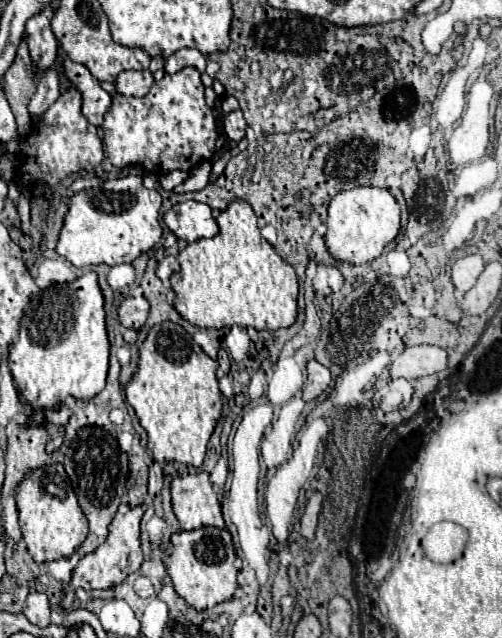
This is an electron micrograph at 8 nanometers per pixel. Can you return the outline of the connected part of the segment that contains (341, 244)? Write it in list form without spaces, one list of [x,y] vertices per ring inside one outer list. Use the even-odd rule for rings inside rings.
[[[355,187],[349,191],[341,191],[331,199],[327,209],[325,245],[335,261],[363,265],[377,259],[385,245],[397,237],[401,227],[399,221],[401,209],[387,189]]]

